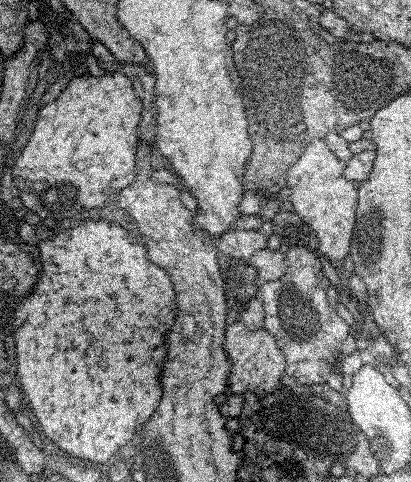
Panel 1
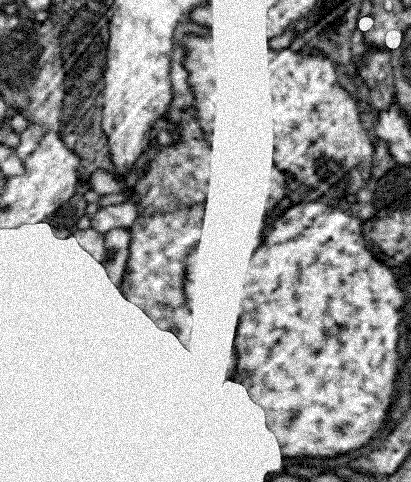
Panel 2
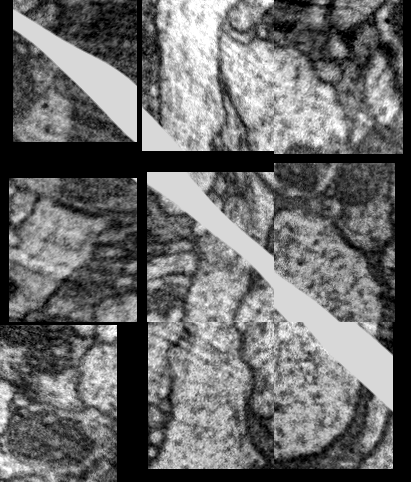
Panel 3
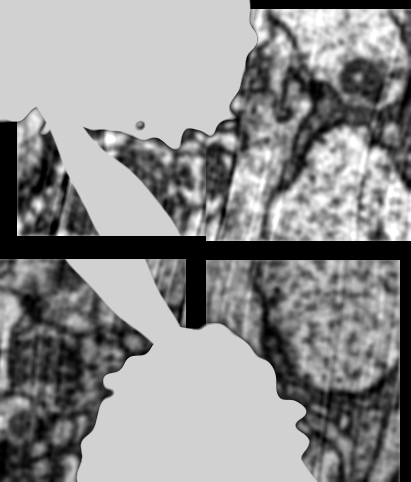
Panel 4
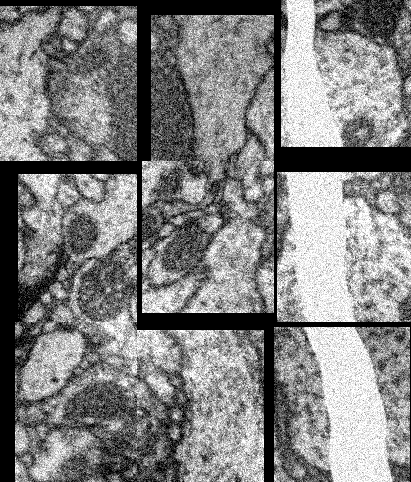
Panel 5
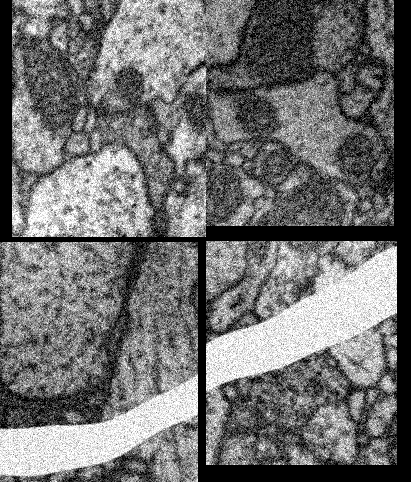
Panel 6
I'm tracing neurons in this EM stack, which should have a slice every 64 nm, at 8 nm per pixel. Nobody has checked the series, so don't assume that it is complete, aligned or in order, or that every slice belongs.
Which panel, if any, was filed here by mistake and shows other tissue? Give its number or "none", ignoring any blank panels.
none

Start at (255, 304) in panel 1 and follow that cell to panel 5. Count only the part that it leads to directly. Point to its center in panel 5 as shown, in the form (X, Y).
(179, 250)

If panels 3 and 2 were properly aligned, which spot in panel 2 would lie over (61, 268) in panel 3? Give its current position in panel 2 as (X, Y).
(57, 198)

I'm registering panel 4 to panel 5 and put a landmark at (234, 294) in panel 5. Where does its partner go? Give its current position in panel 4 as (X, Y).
(247, 236)

